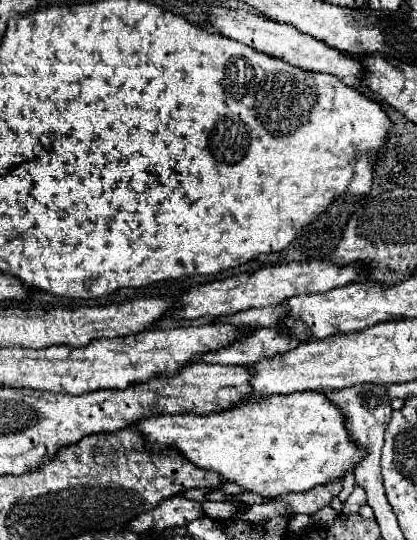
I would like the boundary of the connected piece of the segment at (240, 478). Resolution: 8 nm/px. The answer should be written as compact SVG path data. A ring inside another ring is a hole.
M296 392L296 394L288 394L288 396L268 396L268 398L258 398L258 400L246 400L244 404L236 406L236 408L230 408L226 412L212 412L212 414L206 414L206 416L198 416L198 414L192 414L192 412L186 412L186 414L176 414L176 416L152 416L152 418L146 418L146 420L140 420L138 424L138 430L144 434L146 442L152 446L152 450L166 450L168 446L172 448L178 448L182 450L182 454L192 462L196 464L198 468L204 468L204 470L214 470L218 472L220 476L224 476L226 480L230 482L236 482L240 486L244 486L246 490L252 490L260 496L266 496L266 498L278 498L282 494L288 494L288 492L308 492L312 490L314 486L320 486L320 484L328 484L332 480L338 480L342 478L344 474L352 472L352 468L356 466L356 462L360 462L366 452L350 438L348 434L348 428L346 428L346 418L344 414L340 414L340 408L336 408L336 404L332 404L322 392Z

